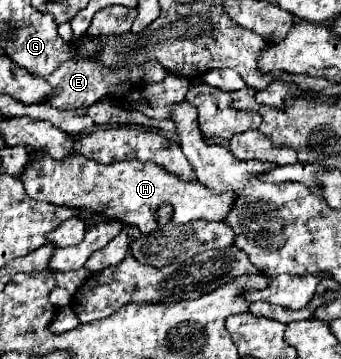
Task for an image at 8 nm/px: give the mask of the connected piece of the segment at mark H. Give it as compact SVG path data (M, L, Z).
M34 155L34 159L30 161L30 165L26 167L26 171L20 175L20 181L24 185L24 191L28 193L28 197L32 197L34 201L50 201L56 205L68 205L68 207L82 207L82 209L92 209L104 217L110 219L120 219L128 225L138 225L142 233L150 233L152 227L158 227L156 221L156 213L160 209L160 205L172 205L174 209L174 219L170 219L176 225L184 225L188 221L196 221L196 219L204 219L204 221L222 221L226 217L226 213L230 211L232 203L234 203L234 195L232 193L224 193L224 195L214 195L210 189L206 189L200 183L186 183L180 181L176 175L164 171L162 167L154 165L154 163L142 163L142 161L116 161L110 165L100 165L92 159L86 159L84 155L78 157L68 157L64 161L54 161L52 157L44 157L44 155Z

